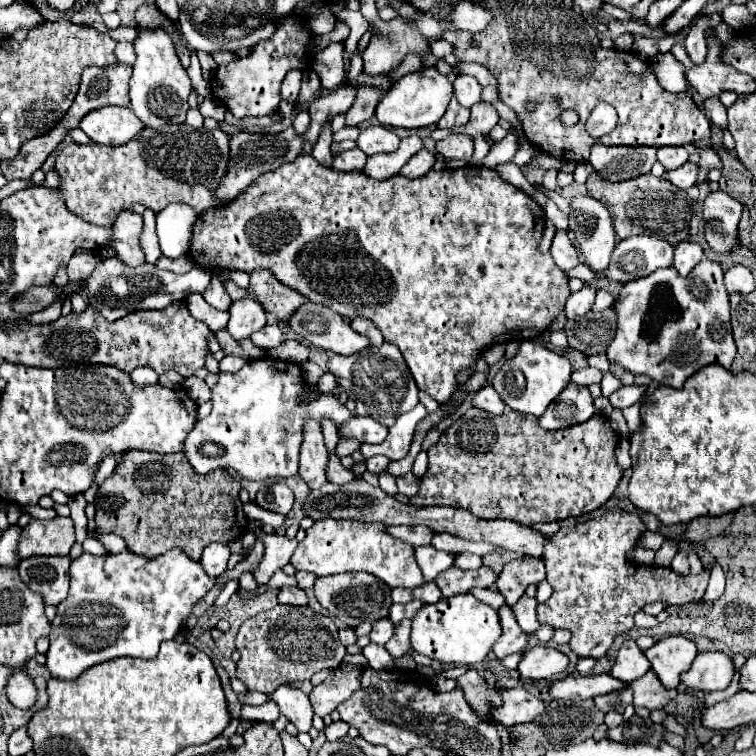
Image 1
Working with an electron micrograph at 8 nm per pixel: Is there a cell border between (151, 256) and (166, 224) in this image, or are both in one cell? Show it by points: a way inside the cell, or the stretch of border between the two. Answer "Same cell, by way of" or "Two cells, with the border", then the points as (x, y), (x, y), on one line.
Two cells, with the border (156, 215), (156, 231), (162, 255)

